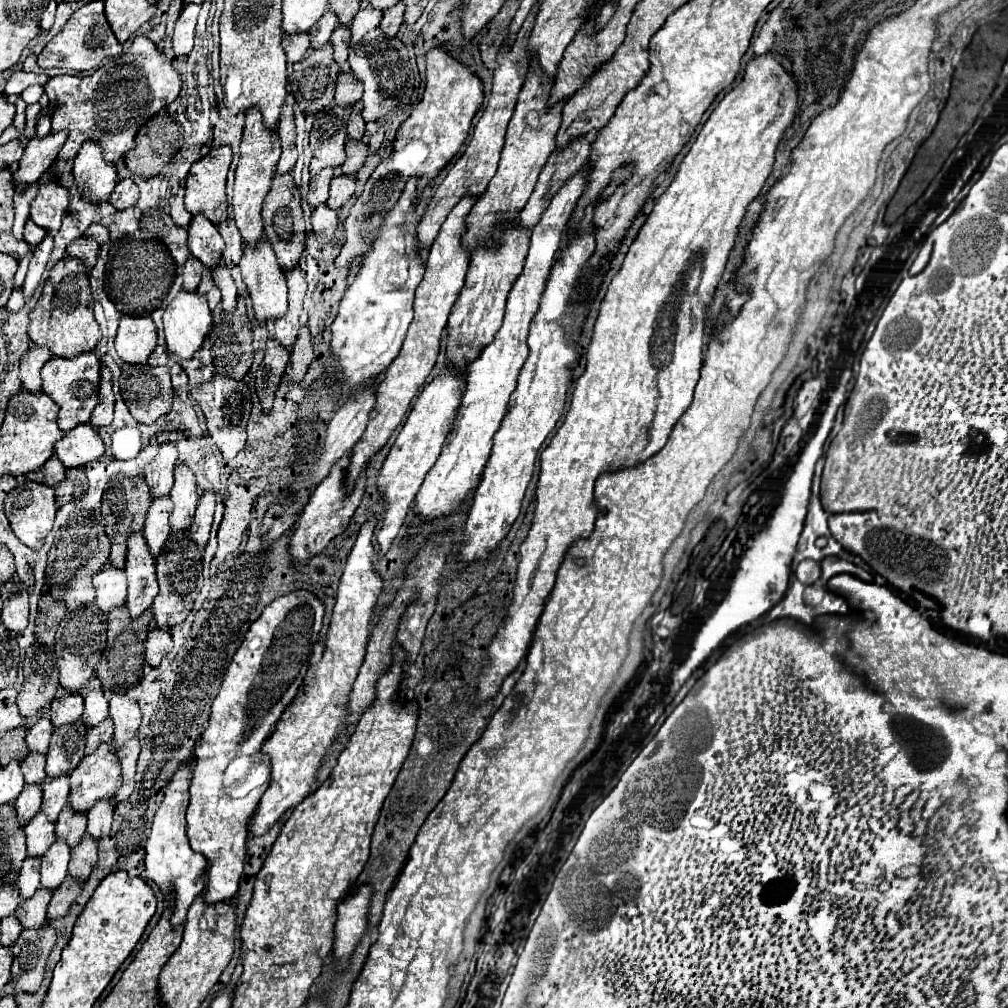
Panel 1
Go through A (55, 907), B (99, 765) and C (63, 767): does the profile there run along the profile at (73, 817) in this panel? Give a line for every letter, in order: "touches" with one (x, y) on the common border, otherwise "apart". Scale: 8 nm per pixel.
A: apart
B: touches (75, 809)
C: apart

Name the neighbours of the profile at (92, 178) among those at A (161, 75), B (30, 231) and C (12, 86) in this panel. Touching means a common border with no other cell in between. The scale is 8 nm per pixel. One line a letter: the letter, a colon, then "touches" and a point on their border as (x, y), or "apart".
A: touches (99, 147)
B: apart
C: apart

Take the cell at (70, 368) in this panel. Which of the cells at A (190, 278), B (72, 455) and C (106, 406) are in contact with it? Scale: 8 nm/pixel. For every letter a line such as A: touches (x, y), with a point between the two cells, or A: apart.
A: apart
B: touches (75, 426)
C: touches (97, 394)

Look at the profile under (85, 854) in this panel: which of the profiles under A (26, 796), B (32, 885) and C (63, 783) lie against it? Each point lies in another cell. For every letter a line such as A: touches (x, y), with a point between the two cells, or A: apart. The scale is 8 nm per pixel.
A: apart
B: apart
C: apart

